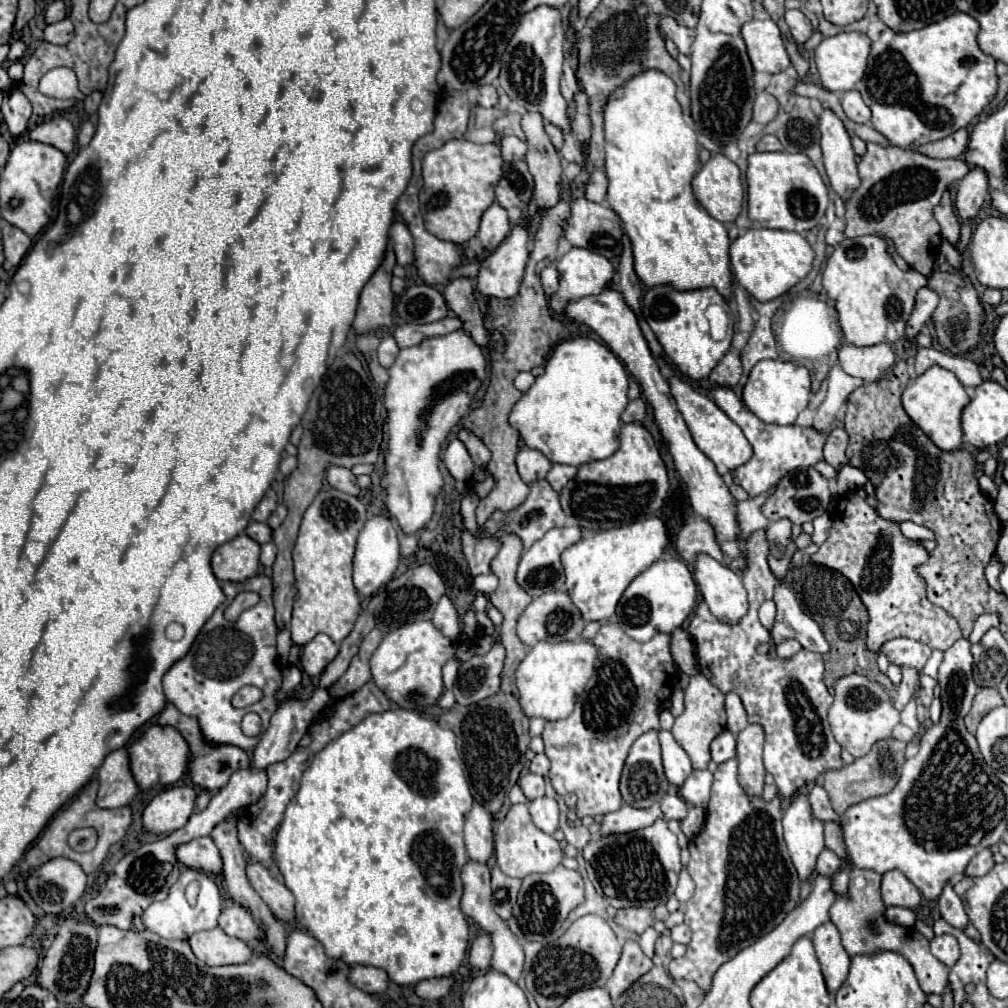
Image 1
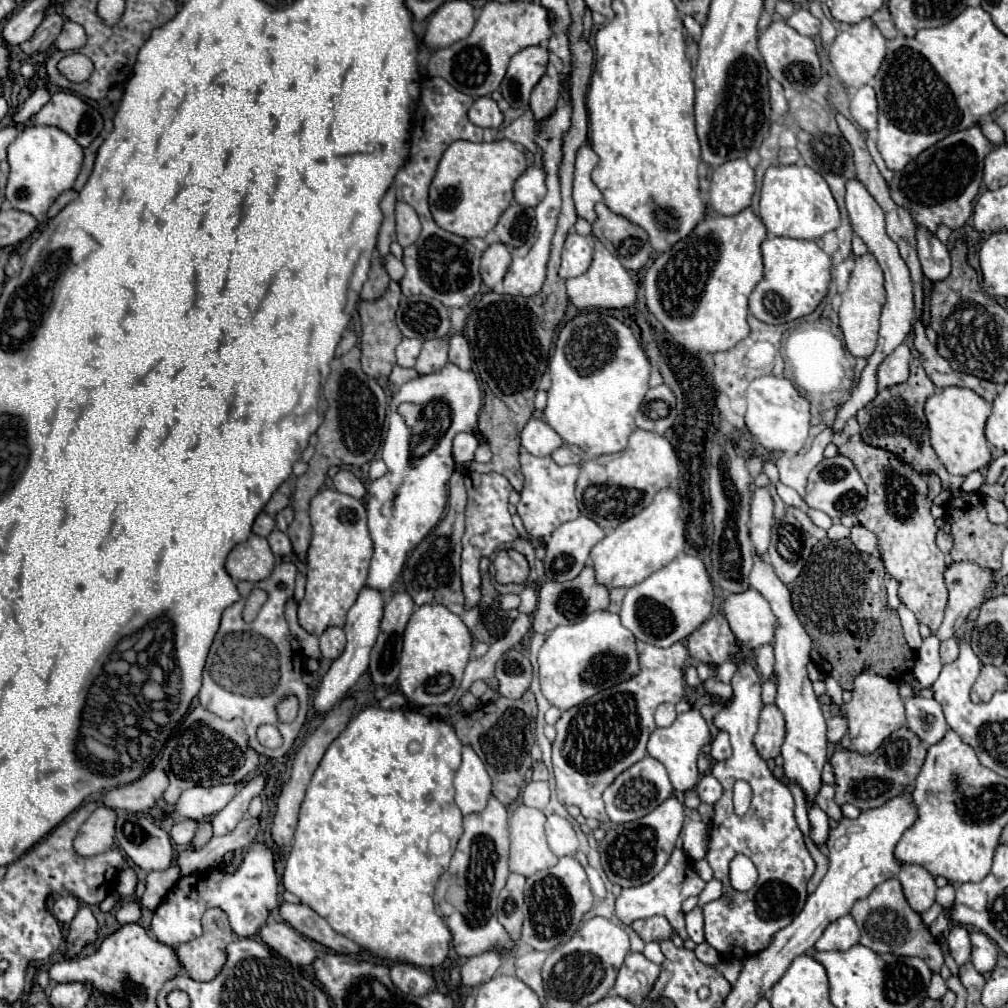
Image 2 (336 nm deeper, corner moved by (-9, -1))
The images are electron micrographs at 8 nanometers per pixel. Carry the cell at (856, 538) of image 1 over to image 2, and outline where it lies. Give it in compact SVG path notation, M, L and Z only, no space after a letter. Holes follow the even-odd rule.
M859 433L841 445L839 453L855 463L859 475L869 487L867 507L857 517L863 527L879 537L885 569L899 581L899 599L917 615L919 623L937 631L947 605L947 587L943 583L943 571L947 565L945 555L935 545L937 527L931 515L933 499L941 491L939 477L935 473L915 471L895 453L865 443Z

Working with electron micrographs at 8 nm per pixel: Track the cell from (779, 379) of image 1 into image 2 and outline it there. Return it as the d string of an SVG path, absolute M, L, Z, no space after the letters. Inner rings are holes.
M759 377L747 389L745 425L753 439L769 453L797 453L809 435L809 403L785 377Z

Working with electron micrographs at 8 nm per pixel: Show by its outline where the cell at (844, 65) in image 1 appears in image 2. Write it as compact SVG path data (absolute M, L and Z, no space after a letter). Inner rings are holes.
M863 19L855 25L849 25L835 37L835 41L829 47L829 59L843 83L847 83L849 87L863 87L877 75L885 59L885 37L871 19Z

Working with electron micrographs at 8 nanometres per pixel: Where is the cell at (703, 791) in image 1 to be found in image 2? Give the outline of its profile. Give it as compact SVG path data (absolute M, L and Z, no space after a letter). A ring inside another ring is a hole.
M707 773L707 775L703 775L703 777L699 779L695 791L699 793L701 801L703 801L703 803L709 803L709 805L713 805L713 803L723 795L721 783L719 783L711 773Z

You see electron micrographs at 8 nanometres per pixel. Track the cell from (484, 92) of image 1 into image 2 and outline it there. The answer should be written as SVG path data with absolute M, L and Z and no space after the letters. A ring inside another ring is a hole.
M479 97L469 109L471 123L479 127L499 127L503 123L503 113L491 97Z

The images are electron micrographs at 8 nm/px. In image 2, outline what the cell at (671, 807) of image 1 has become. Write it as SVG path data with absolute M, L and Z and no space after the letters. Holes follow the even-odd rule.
M687 821L683 831L683 849L687 851L687 855L691 855L691 859L699 861L707 855L709 849L709 825L705 825L703 821Z

